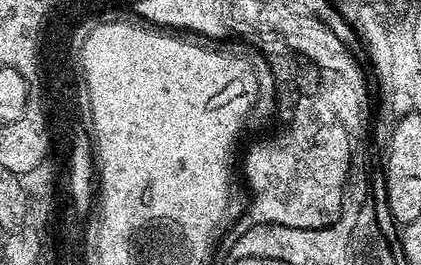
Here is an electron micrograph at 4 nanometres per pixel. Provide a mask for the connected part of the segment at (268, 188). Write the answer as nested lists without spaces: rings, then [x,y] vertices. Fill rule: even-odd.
[[[328,125],[328,129],[320,129],[320,133],[304,133],[304,129],[287,133],[280,127],[276,133],[254,142],[244,157],[242,170],[243,176],[248,176],[250,200],[244,218],[234,225],[234,235],[241,239],[247,238],[252,229],[259,225],[299,229],[324,229],[333,225],[336,222],[336,209],[344,209],[344,196],[340,194],[340,185],[344,185],[344,165],[348,165],[348,141],[344,141],[340,125]]]

